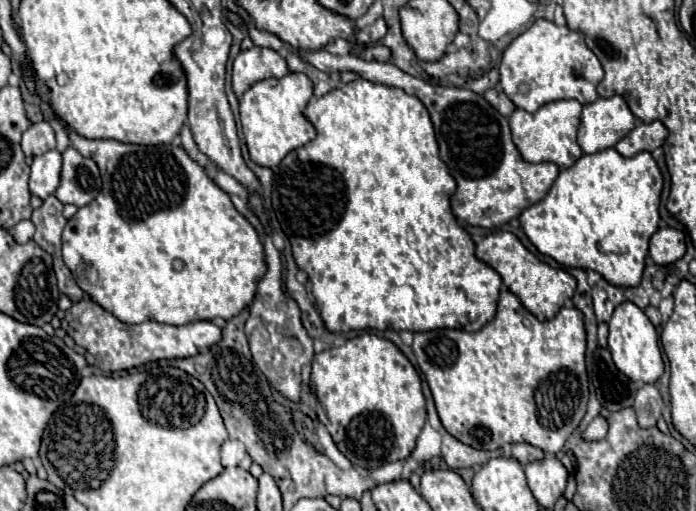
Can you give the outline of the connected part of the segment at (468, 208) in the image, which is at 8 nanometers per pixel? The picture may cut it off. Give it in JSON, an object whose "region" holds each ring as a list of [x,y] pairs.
{"region":[[[297,50],[301,60],[313,64],[323,72],[353,72],[369,82],[379,82],[387,86],[403,88],[407,94],[417,96],[429,110],[431,120],[435,124],[437,142],[441,150],[441,158],[449,166],[453,178],[457,180],[457,192],[451,198],[453,212],[459,220],[471,226],[483,228],[499,228],[507,224],[511,218],[517,218],[525,208],[539,202],[555,182],[559,174],[559,166],[553,162],[531,164],[525,162],[519,154],[517,146],[511,140],[509,122],[501,116],[481,94],[475,94],[467,88],[445,88],[433,86],[421,78],[415,78],[403,70],[399,70],[391,62],[367,62],[357,54],[335,56],[327,50],[305,52]]]}

